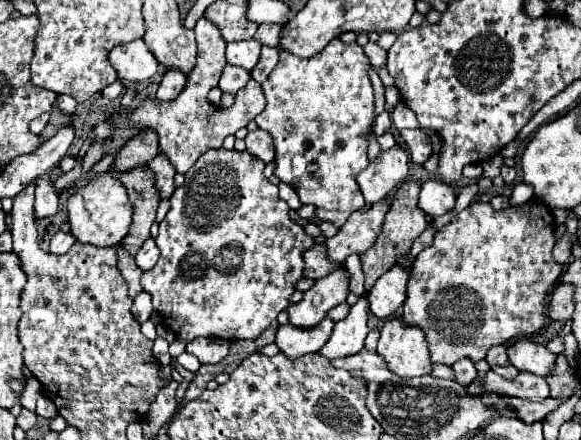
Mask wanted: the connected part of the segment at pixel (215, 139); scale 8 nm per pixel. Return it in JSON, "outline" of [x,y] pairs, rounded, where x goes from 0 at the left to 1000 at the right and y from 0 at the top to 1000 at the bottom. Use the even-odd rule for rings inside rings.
{"outline":[[[343,43],[336,57],[339,80],[339,143],[325,166],[318,202],[298,230],[274,230],[274,225],[250,225],[239,243],[229,248],[222,261],[222,280],[229,289],[243,289],[253,298],[267,298],[274,311],[274,343],[301,370],[305,393],[322,393],[332,370],[343,361],[346,348],[367,334],[380,334],[391,307],[401,307],[408,293],[425,289],[456,243],[456,220],[442,216],[442,243],[370,243],[356,230],[356,211],[373,193],[380,161],[387,152],[387,93],[377,66],[360,43]]]}

